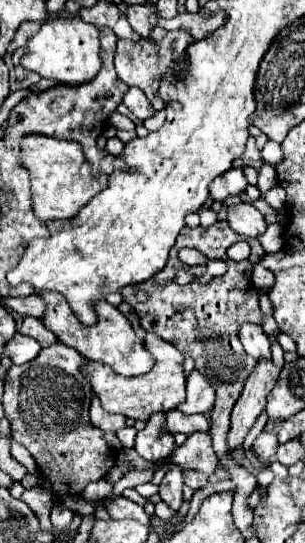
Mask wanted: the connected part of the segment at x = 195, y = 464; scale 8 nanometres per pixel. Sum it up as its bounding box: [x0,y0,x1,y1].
[157,434,217,476]

